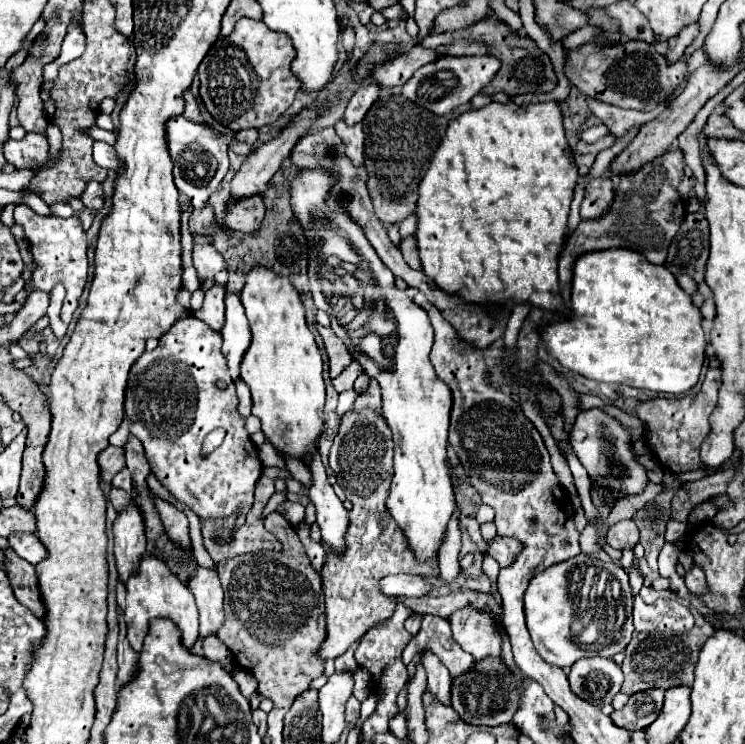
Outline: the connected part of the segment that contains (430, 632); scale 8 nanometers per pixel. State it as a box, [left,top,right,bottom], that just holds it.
[403,614,475,678]

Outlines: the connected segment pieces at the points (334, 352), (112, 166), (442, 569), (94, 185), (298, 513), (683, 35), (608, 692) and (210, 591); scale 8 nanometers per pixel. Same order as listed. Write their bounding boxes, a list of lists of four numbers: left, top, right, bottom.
[[317,324,351,378],[93,142,117,170],[439,512,461,584],[81,180,103,210],[277,500,305,526],[667,22,699,62],[569,656,623,706],[189,566,223,638]]

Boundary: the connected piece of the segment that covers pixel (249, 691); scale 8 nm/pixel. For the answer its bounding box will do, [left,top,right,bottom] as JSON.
[232,669,258,699]

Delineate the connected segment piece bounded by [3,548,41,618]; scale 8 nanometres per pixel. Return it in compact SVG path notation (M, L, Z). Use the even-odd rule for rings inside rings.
M5 548L5 572L11 580L13 592L17 600L27 606L37 618L41 618L41 600L37 600L37 576L33 572L33 566L25 560L21 560L13 548Z

